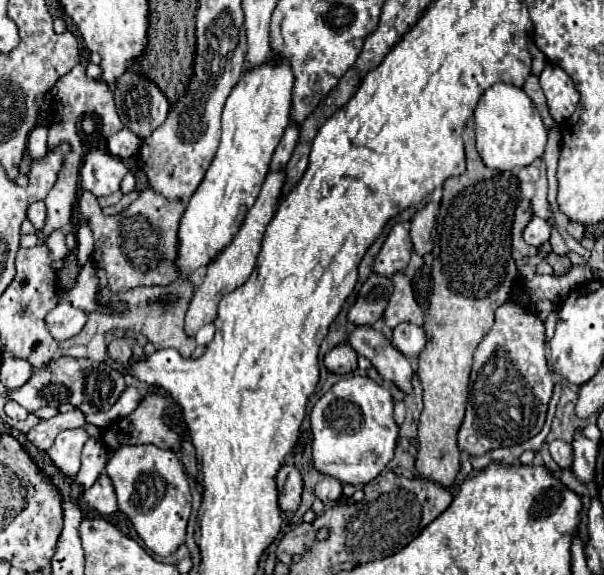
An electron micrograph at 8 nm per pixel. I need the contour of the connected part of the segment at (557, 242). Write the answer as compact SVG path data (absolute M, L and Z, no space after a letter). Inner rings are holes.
M552 231L552 237L550 237L550 243L552 243L552 251L554 251L556 255L564 257L564 255L568 253L568 247L566 247L566 243L564 243L564 239L562 239L562 235L560 235L558 231Z

